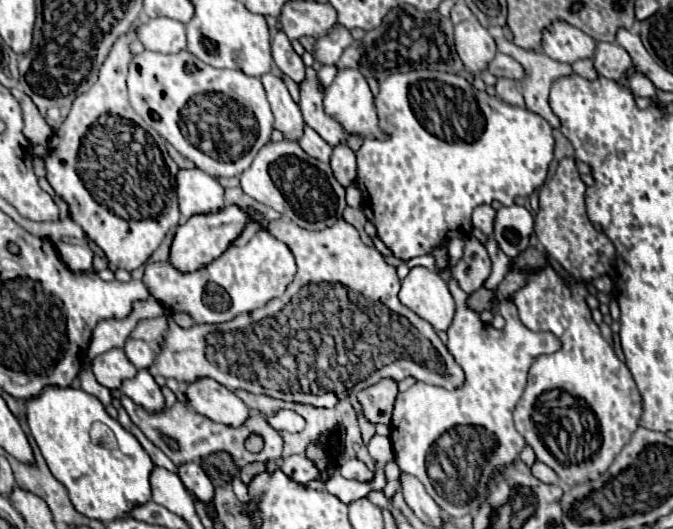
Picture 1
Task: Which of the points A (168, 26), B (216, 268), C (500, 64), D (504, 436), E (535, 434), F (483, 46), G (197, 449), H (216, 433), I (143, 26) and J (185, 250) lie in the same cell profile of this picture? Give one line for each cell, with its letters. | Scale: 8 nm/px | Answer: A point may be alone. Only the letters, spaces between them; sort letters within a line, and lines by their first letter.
A I
B
C
D
E
F
G H
J

